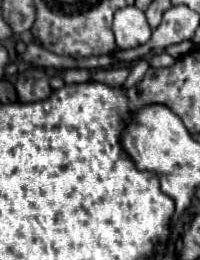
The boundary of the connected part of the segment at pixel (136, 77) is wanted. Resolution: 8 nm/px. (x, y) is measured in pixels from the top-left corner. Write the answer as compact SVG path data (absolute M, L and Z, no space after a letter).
M138 61L138 63L134 63L134 67L132 67L132 71L130 71L130 75L128 75L128 79L124 81L124 87L126 89L130 89L130 87L134 87L136 83L140 83L142 81L142 77L144 77L144 73L148 71L148 63L146 61Z

